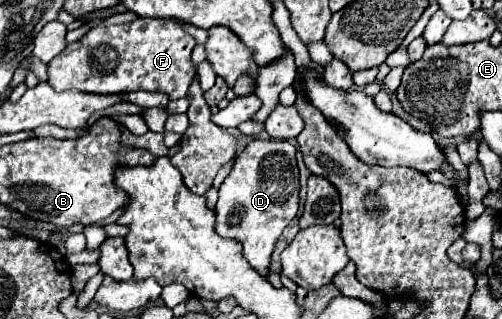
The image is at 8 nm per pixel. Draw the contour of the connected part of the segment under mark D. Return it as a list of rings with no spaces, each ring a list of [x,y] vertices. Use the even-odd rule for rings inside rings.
[[[252,140],[220,186],[220,198],[214,208],[216,232],[224,238],[236,238],[244,250],[242,256],[250,266],[266,274],[270,266],[270,254],[278,242],[282,230],[298,212],[298,166],[296,148],[288,140]]]

